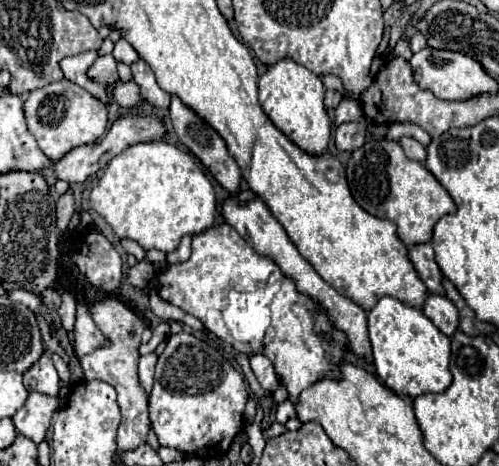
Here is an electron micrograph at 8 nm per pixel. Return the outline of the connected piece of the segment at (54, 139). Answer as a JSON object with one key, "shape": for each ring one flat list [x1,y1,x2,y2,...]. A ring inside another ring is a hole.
{"shape":[[61,79,57,83,45,85,43,89,35,89,27,93,25,99,25,119,27,127,37,139,41,151,51,159,59,161,67,151,79,145,95,143,107,129,107,105,77,87,75,83],[73,95,73,97,71,97]]}

